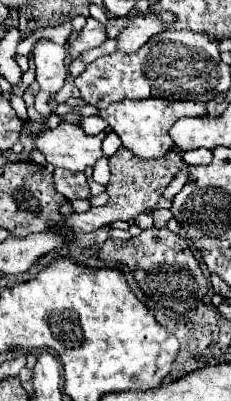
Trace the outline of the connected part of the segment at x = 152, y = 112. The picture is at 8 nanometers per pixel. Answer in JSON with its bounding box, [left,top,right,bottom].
[98,97,206,159]

